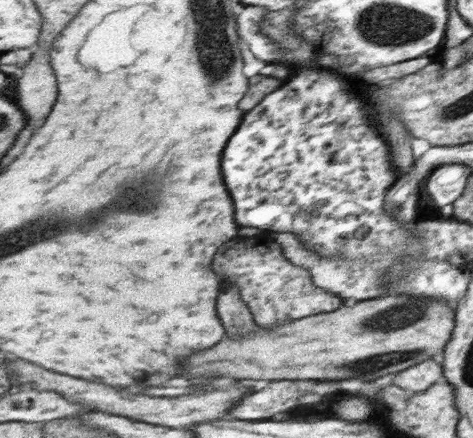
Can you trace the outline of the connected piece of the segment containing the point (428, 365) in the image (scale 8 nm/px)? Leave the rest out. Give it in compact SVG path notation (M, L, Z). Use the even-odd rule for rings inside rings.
M431 357L406 368L404 371L396 372L391 379L395 386L405 389L410 394L425 391L433 384L445 380L442 365L435 362Z

